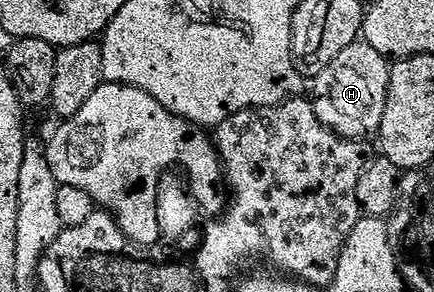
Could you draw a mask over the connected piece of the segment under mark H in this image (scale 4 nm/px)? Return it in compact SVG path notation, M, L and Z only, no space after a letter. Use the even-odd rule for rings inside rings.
M357 38L353 44L346 46L346 50L342 50L342 54L338 54L326 65L317 76L311 77L310 84L312 84L312 93L310 93L310 99L312 101L312 109L314 114L318 118L320 124L325 124L331 132L338 133L339 136L345 138L364 138L367 132L375 133L380 127L380 119L384 113L384 103L386 102L386 94L388 93L388 70L390 64L389 61L384 61L384 56L375 48L372 44L363 44L363 39Z

